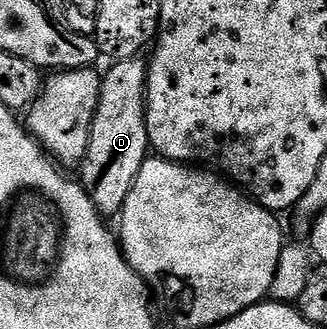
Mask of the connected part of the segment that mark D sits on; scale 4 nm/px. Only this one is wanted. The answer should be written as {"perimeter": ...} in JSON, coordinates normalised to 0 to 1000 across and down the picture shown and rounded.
{"perimeter":[[[437,173],[343,188],[333,213],[315,216],[306,240],[306,301],[300,340],[287,353],[287,377],[275,389],[275,426],[263,450],[263,474],[239,508],[251,562],[281,599],[281,617],[309,657],[364,653],[385,620],[385,596],[398,596],[398,571],[410,571],[410,547],[434,511],[434,498],[459,477],[453,438],[453,188]]]}

